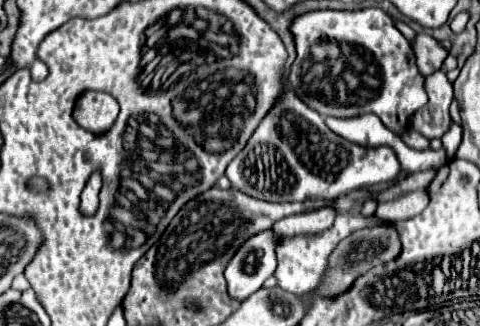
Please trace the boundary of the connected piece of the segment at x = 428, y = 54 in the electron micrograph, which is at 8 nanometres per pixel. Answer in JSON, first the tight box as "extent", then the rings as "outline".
{"extent":[413,34,449,76],"outline":[[[417,34],[413,50],[415,50],[415,56],[417,56],[417,68],[423,76],[429,76],[435,70],[439,70],[443,60],[449,54],[435,38],[431,38],[427,34]]]}

